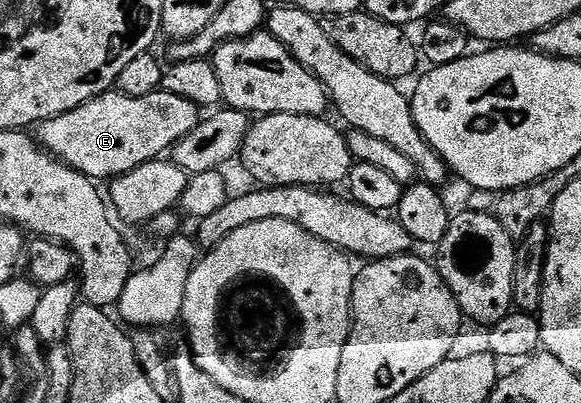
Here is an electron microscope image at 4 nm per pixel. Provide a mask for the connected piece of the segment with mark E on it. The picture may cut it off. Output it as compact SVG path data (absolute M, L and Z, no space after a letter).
M109 91L100 97L66 111L66 115L51 117L38 126L38 141L56 160L97 183L121 177L139 165L163 158L202 120L201 106L182 99L182 95L166 92L131 97L119 91Z

